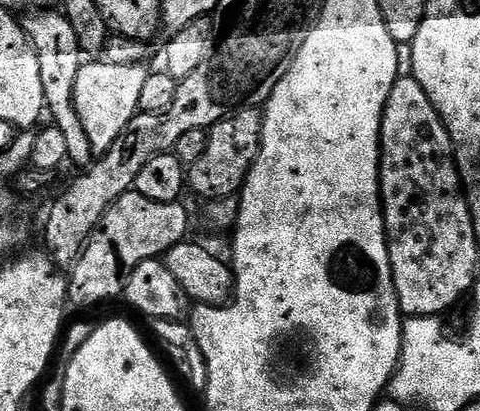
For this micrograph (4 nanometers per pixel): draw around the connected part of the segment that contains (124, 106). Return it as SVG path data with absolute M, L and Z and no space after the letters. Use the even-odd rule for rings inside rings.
M106 61L84 62L83 68L77 73L75 108L81 117L81 125L85 125L89 145L97 153L110 149L126 131L134 115L140 114L141 89L148 74L148 68L141 63L113 65Z

